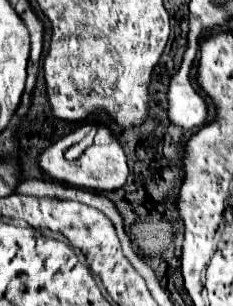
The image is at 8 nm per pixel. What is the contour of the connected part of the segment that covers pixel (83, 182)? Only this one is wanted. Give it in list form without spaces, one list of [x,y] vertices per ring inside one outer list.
[[[83,124],[71,134],[57,140],[53,146],[49,146],[39,156],[39,168],[49,174],[53,180],[59,180],[69,186],[97,190],[97,192],[109,192],[117,190],[127,180],[127,158],[121,148],[119,138],[111,132],[105,124]]]

